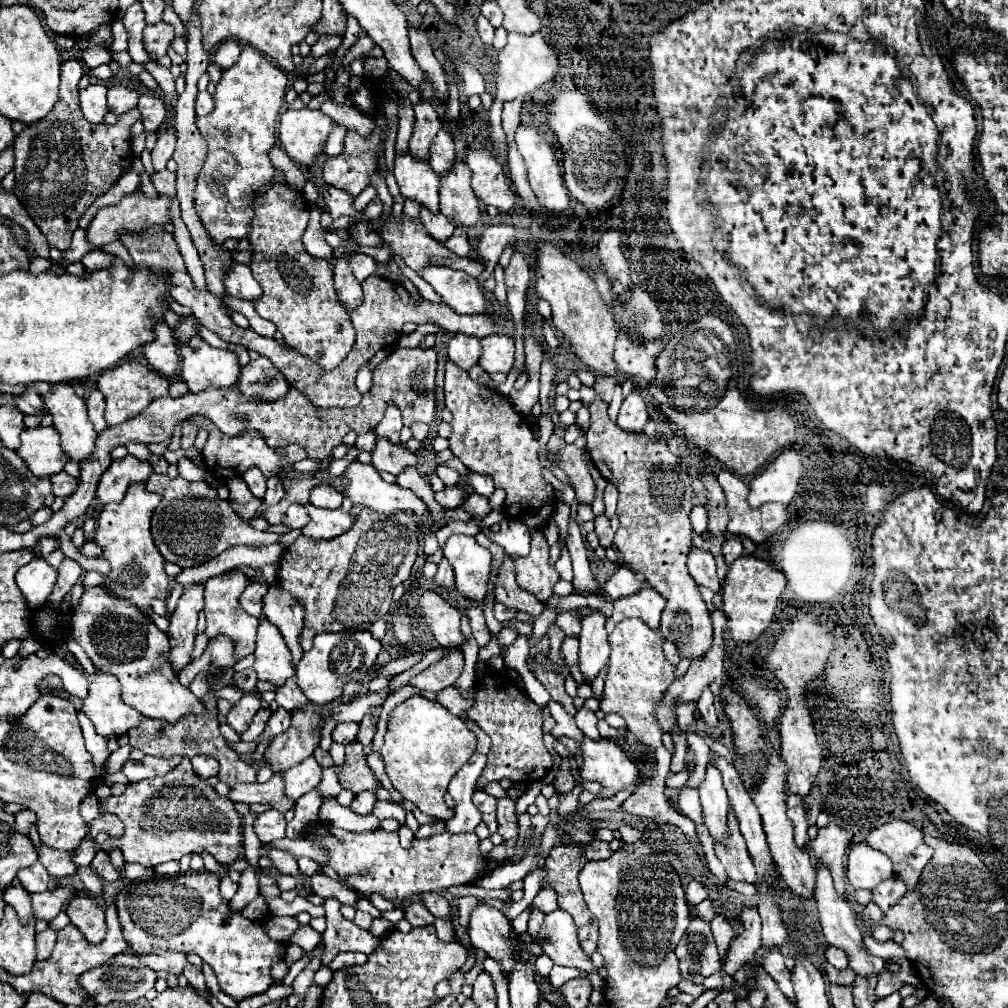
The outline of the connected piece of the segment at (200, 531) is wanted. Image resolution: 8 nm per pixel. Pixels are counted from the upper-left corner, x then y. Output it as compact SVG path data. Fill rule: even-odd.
M151 474L145 482L149 492L161 496L161 504L153 518L153 540L167 562L181 568L201 566L231 546L251 546L263 548L279 542L281 534L259 532L241 520L227 500L217 496L217 490L205 482L189 482L185 478L169 478L167 474Z

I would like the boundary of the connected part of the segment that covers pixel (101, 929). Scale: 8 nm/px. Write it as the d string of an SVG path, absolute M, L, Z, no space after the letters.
M75 896L67 904L65 912L71 918L71 924L75 924L91 944L103 942L103 936L107 930L103 908L95 904L89 896Z

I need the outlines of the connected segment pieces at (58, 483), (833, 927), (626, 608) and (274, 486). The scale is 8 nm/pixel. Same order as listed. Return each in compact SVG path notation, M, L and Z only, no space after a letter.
M59 472L55 476L51 476L51 482L55 484L55 496L61 496L61 498L69 498L73 492L77 492L79 488L79 478L73 478L65 472Z
M817 866L815 902L817 902L817 910L819 910L819 922L821 922L821 928L823 928L823 934L825 934L827 942L831 946L837 946L837 948L845 950L847 960L849 960L849 968L853 968L853 972L857 972L863 978L871 978L871 974L873 976L879 976L883 972L883 968L887 968L885 960L881 960L879 956L873 956L873 954L867 952L867 948L863 944L861 930L855 926L855 918L853 918L853 910L851 910L849 902L835 892L831 874L825 868L819 868L819 866Z
M643 586L637 594L613 600L613 620L621 622L623 618L637 616L647 622L651 628L659 628L661 610L665 608L663 596L651 586Z
M271 476L267 480L267 494L263 498L263 504L257 508L257 516L261 516L261 512L273 504L277 504L279 500L283 498L283 484L281 484L281 478L279 476Z

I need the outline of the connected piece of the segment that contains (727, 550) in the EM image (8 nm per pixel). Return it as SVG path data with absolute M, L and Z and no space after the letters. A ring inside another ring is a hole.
M729 540L729 542L725 542L721 550L723 550L723 558L725 558L727 564L733 564L733 562L743 554L743 546L741 546L739 540Z

